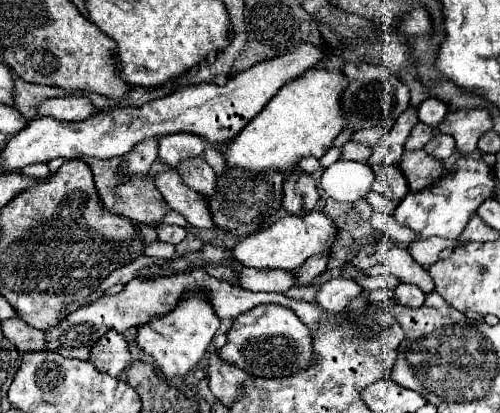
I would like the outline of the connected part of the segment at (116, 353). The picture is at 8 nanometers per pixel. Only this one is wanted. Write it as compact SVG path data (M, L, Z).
M109 330L91 350L89 360L95 364L99 372L105 372L109 376L119 376L125 366L131 364L131 352L127 340L115 332Z

